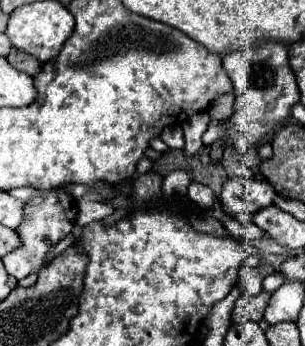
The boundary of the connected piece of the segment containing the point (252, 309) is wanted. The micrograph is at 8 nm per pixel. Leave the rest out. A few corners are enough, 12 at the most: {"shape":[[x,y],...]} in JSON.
{"shape":[[243,295],[233,321],[261,321],[271,295]]}

